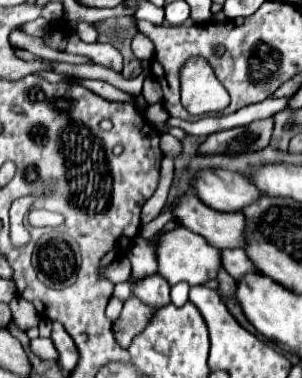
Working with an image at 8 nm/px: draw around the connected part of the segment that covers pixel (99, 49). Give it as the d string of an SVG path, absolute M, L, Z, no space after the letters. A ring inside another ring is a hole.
M71 35L65 51L67 53L77 53L77 55L87 55L97 65L109 67L113 71L121 71L123 69L121 53L113 45L109 45L109 43L83 43L77 35Z

